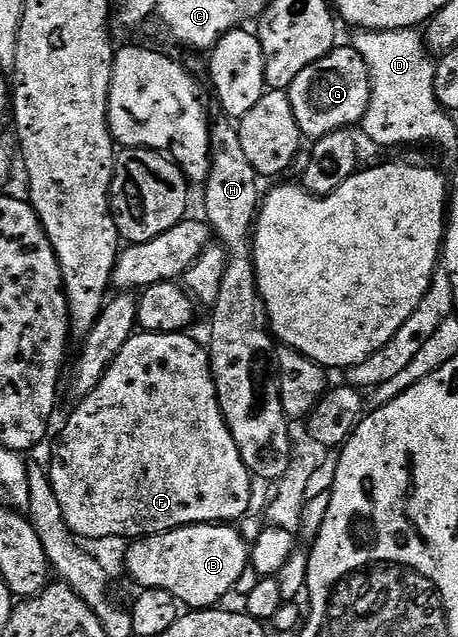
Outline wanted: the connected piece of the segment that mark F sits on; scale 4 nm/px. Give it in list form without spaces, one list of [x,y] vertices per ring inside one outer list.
[[[148,332],[134,333],[133,337],[123,344],[119,356],[111,360],[107,372],[95,384],[90,394],[84,395],[81,402],[69,414],[61,435],[56,435],[53,452],[47,471],[51,488],[62,508],[63,520],[67,528],[78,539],[83,538],[125,538],[136,540],[147,538],[150,534],[162,534],[168,530],[178,530],[180,526],[198,526],[199,524],[233,524],[249,510],[249,501],[253,498],[254,479],[249,469],[243,464],[243,456],[239,456],[239,448],[235,448],[235,440],[225,423],[223,412],[219,408],[217,389],[213,373],[209,367],[209,351],[192,338],[192,333],[178,332],[176,334],[151,334]]]

